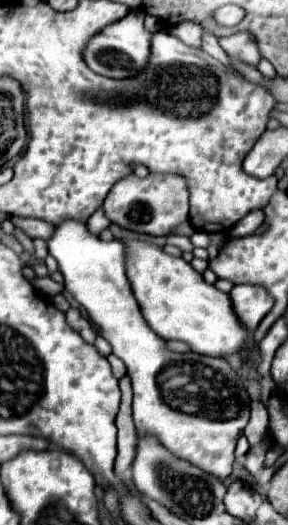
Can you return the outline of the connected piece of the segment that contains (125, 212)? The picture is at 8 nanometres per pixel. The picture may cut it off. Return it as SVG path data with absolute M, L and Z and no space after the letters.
M135 174L119 180L107 194L103 202L105 216L131 232L151 234L151 236L167 236L173 226L187 220L189 212L189 192L183 176L175 174L149 174L147 178L137 178Z

